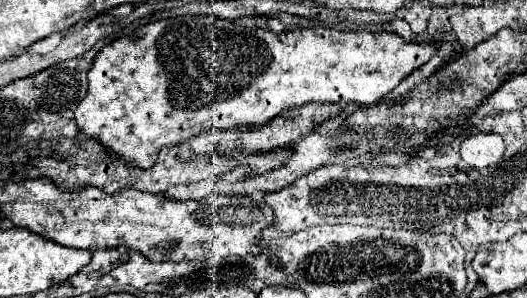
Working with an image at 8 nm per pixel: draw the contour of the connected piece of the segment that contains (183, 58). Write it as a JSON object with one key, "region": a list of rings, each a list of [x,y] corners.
{"region":[[[177,16],[177,18],[169,18],[169,20],[157,20],[151,24],[145,24],[141,28],[137,28],[131,36],[125,38],[117,38],[113,42],[109,42],[107,46],[101,48],[101,52],[97,54],[97,58],[93,60],[93,66],[89,70],[89,90],[85,94],[85,98],[79,102],[77,110],[75,110],[75,122],[79,126],[79,130],[91,138],[95,138],[97,142],[103,144],[107,154],[113,154],[117,158],[121,158],[127,166],[135,166],[135,168],[151,168],[157,160],[157,154],[163,146],[177,146],[183,144],[185,140],[199,136],[201,132],[209,132],[209,130],[237,130],[237,128],[253,128],[253,126],[265,126],[267,122],[271,122],[273,118],[277,118],[281,112],[289,110],[289,108],[299,108],[303,104],[311,104],[311,102],[327,102],[327,104],[345,104],[345,102],[361,102],[361,104],[375,104],[383,94],[387,94],[389,90],[393,90],[407,74],[411,74],[415,68],[419,68],[421,64],[425,64],[431,54],[433,54],[435,46],[433,44],[415,44],[415,42],[407,42],[401,36],[393,34],[393,32],[341,32],[341,30],[333,30],[333,28],[303,28],[303,30],[285,30],[281,34],[275,34],[271,30],[265,28],[247,28],[247,26],[239,26],[235,22],[223,20],[223,18],[215,18],[215,16]]]}

